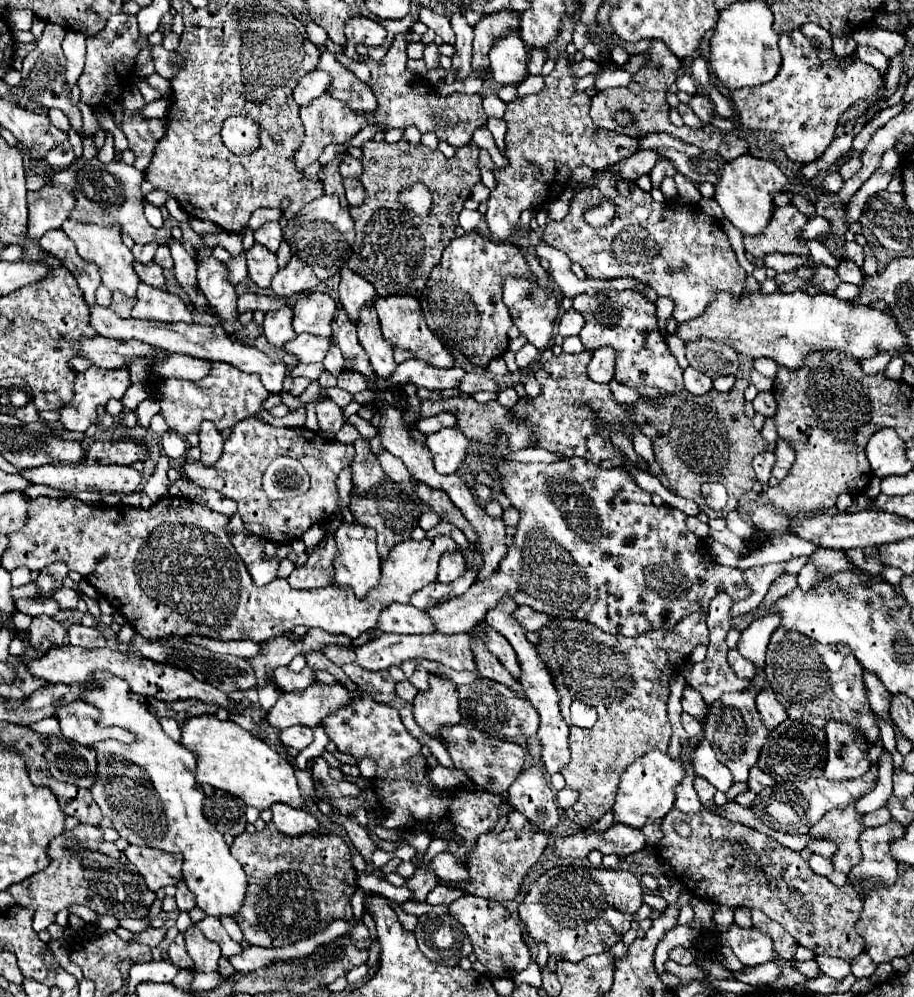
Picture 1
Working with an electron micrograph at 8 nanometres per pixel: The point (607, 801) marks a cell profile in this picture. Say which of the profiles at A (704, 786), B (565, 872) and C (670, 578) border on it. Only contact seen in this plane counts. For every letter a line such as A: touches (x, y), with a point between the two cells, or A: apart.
A: apart
B: apart
C: touches (628, 635)

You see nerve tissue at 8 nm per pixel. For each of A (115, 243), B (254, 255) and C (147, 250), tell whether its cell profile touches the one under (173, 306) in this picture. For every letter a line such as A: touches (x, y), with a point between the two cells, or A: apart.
A: touches (136, 289)
B: apart
C: apart

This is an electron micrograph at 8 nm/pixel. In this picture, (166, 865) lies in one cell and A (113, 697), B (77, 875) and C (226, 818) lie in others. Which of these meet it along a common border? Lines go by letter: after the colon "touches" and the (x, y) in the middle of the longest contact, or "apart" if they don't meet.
A: touches (164, 852)
B: touches (139, 873)
C: apart

